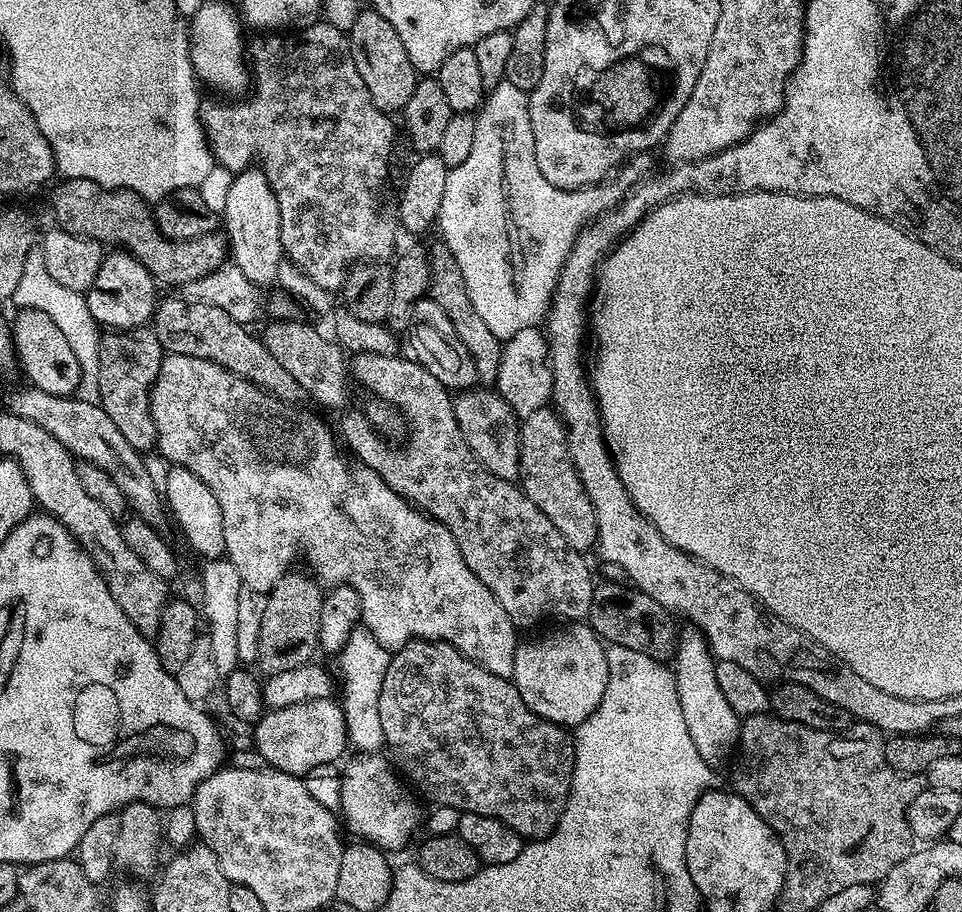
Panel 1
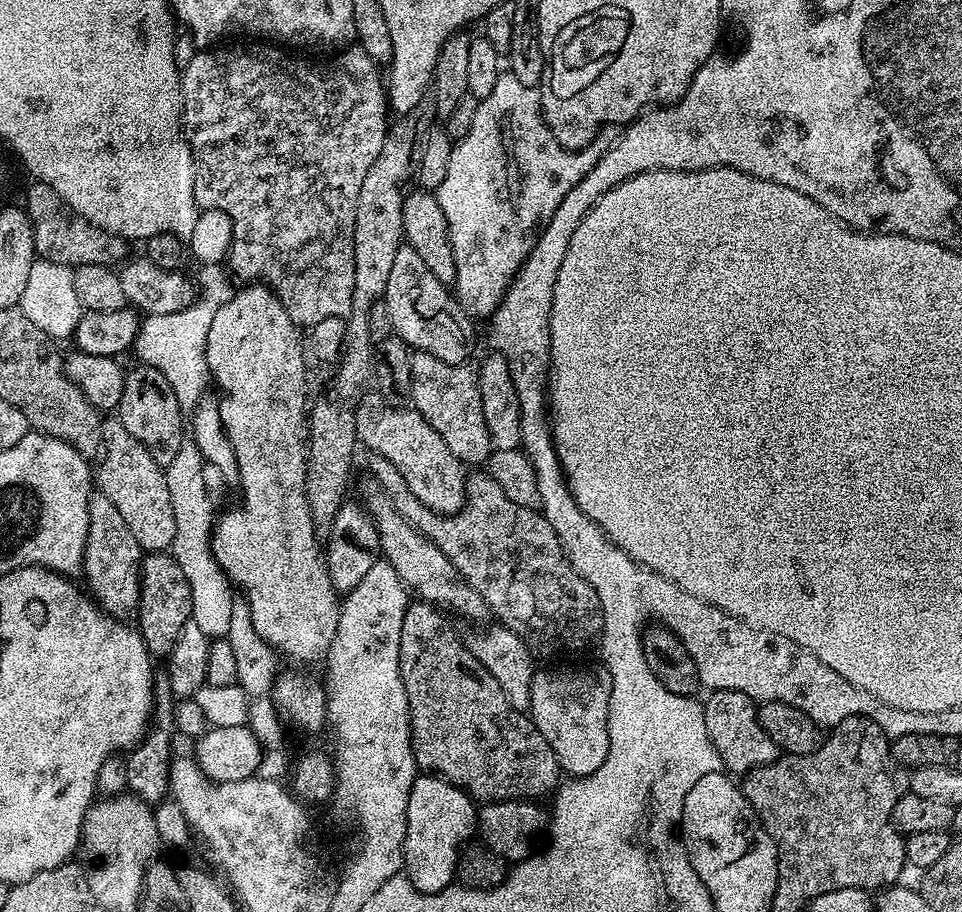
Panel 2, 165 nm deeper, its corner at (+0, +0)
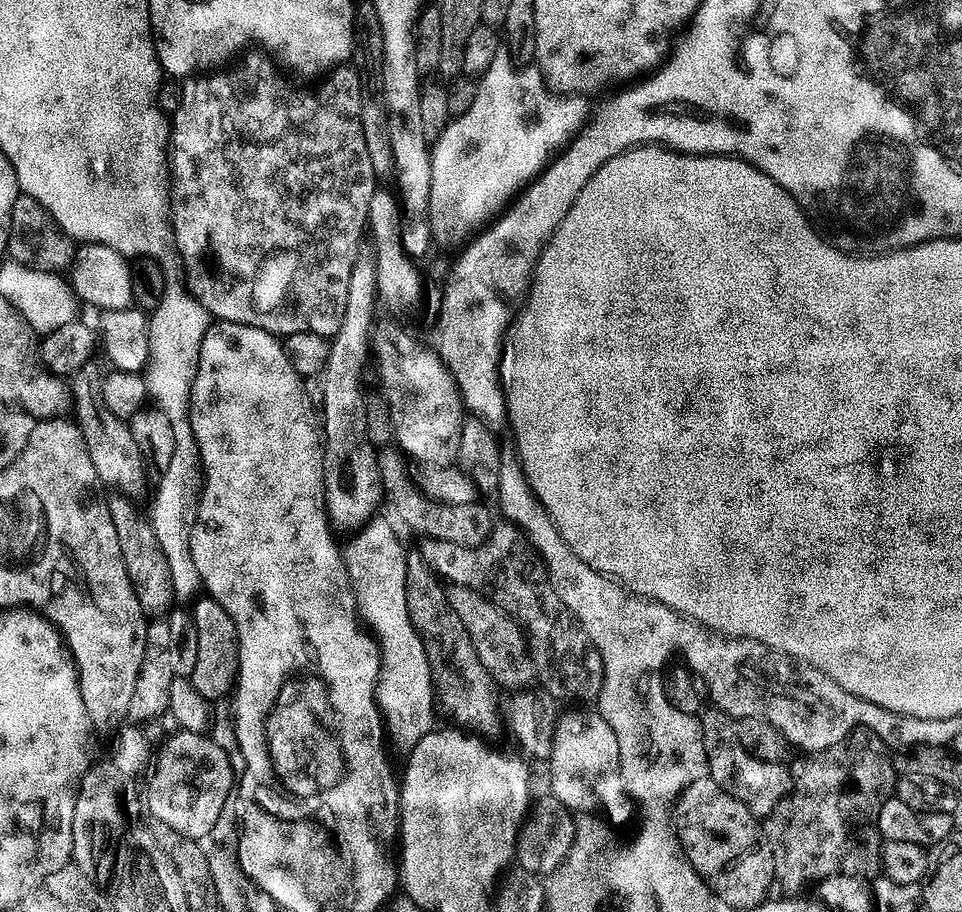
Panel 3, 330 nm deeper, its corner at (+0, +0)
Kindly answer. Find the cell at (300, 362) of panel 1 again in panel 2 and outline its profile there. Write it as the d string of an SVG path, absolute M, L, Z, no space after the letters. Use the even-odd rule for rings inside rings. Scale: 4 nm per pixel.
M368 390L355 401L354 415L357 441L363 447L365 444L370 450L369 453L390 462L394 470L398 470L398 474L406 478L406 486L414 490L414 498L430 506L430 510L434 510L440 516L452 516L464 509L464 502L468 498L466 465L452 453L450 446L446 446L446 442L442 442L442 434L438 434L438 430L434 430L434 426L430 426L430 422L426 422L426 418L422 418L422 414L418 414L415 408L389 404L376 390Z

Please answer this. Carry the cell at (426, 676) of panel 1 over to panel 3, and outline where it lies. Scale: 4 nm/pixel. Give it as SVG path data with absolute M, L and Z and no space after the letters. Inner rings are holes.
M418 550L409 551L406 558L406 606L427 648L432 682L443 711L445 708L460 726L486 723L496 712L494 681L486 666L482 666L482 658L478 658L478 650L474 650L474 642L470 642L462 618L454 614L445 581Z

